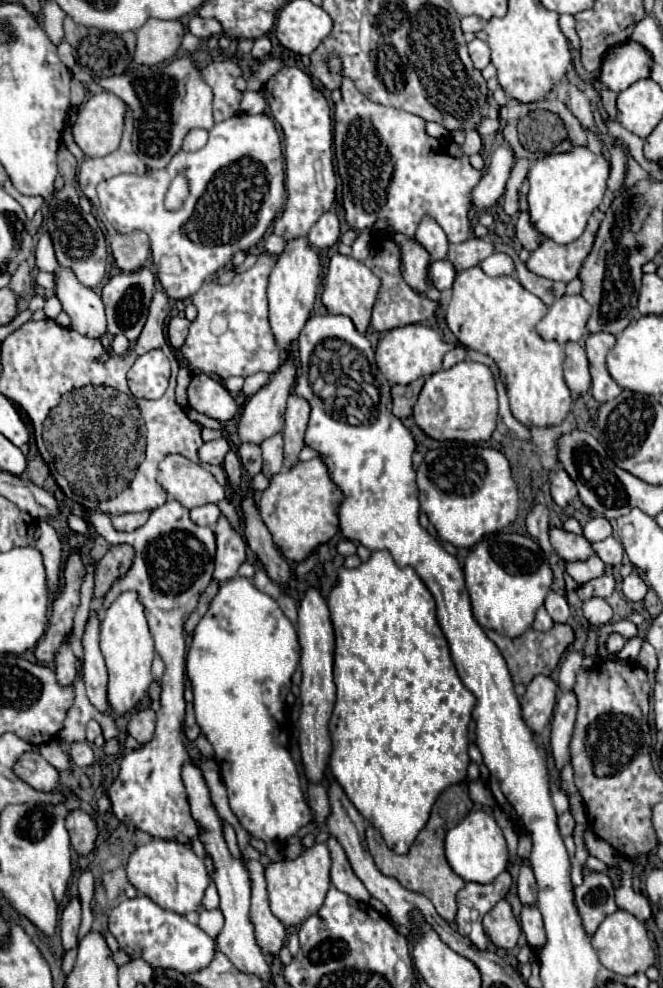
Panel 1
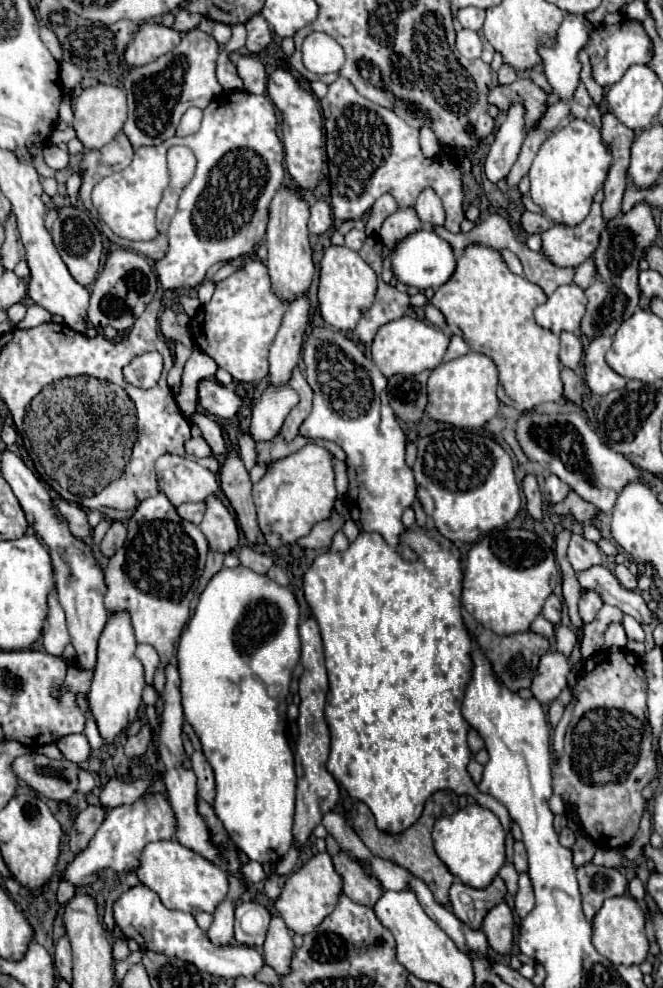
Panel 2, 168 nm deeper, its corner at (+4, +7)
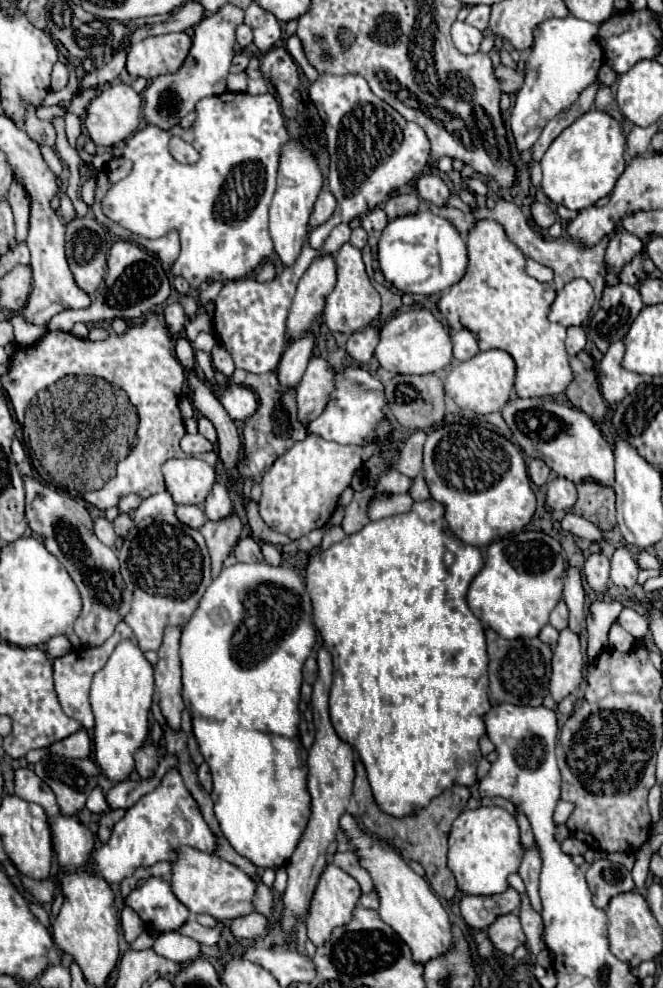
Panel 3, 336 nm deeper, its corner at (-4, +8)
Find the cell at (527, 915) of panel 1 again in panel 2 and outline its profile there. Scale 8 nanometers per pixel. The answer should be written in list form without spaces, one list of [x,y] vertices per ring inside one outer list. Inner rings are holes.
[[[522,872],[520,878],[518,878],[518,894],[516,894],[516,900],[514,900],[514,908],[516,908],[520,918],[526,918],[526,914],[530,914],[530,910],[534,908],[532,882],[530,882],[526,872]]]

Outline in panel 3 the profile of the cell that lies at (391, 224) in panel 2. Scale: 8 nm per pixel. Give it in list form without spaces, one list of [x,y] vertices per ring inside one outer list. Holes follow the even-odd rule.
[[[412,193],[392,195],[384,203],[384,211],[388,215],[388,221],[394,221],[394,217],[406,217],[410,213],[418,213],[418,209],[420,209],[420,199],[418,199],[418,195],[412,195]]]

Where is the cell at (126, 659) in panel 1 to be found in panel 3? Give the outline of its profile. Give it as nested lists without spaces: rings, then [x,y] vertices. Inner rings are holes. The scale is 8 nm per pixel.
[[[134,639],[118,643],[108,663],[94,675],[90,705],[96,717],[94,747],[96,761],[110,781],[122,781],[134,771],[134,751],[146,741],[148,713],[154,695],[154,667],[146,661]]]

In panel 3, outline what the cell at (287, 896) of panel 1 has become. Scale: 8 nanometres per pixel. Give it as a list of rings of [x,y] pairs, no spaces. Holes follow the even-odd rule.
[[[334,863],[326,865],[326,869],[322,871],[322,875],[318,879],[318,885],[314,889],[314,895],[312,895],[312,901],[308,907],[308,915],[306,915],[308,939],[314,945],[322,945],[330,937],[334,927],[340,927],[350,921],[350,915],[358,903],[358,897],[360,897],[358,881],[354,877],[350,877],[346,871],[342,871],[338,865],[334,865]]]

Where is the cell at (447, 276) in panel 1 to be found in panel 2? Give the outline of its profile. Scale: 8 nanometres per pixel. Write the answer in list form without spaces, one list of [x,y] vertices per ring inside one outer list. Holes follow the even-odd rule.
[[[420,228],[416,232],[408,234],[406,238],[402,238],[400,242],[396,242],[394,248],[388,250],[388,258],[390,258],[390,264],[392,264],[394,278],[398,282],[402,282],[406,286],[414,286],[418,290],[440,288],[444,282],[448,282],[448,278],[456,270],[452,246],[430,228]]]

